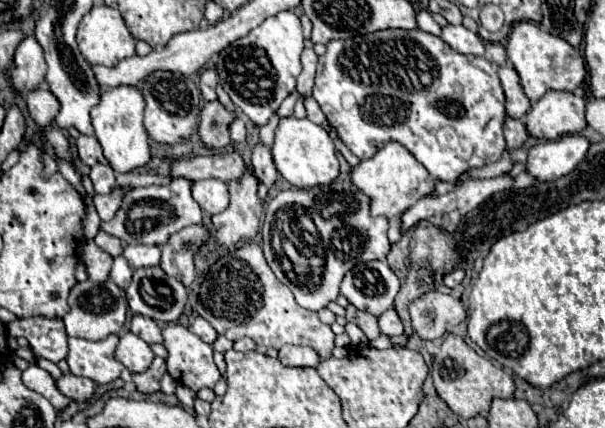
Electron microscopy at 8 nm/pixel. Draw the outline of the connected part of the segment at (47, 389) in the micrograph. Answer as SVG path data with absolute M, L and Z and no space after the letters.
M30 365L26 371L22 371L22 381L28 389L32 389L36 393L42 393L54 405L56 411L62 411L70 403L70 399L64 397L58 391L58 387L56 387L54 379L50 377L50 373L40 369L38 365Z

